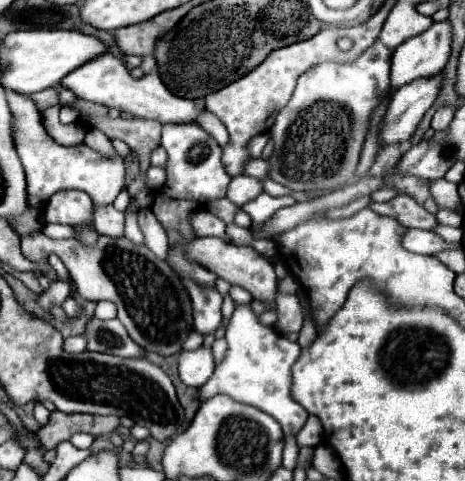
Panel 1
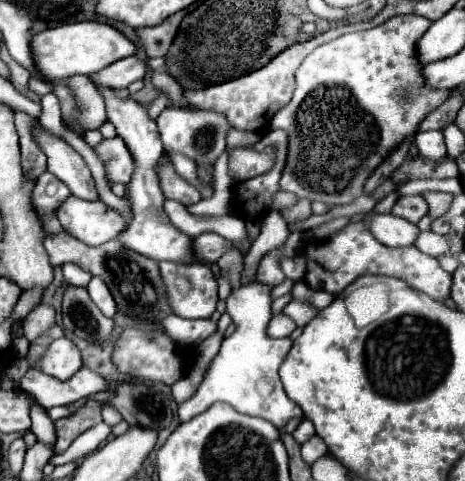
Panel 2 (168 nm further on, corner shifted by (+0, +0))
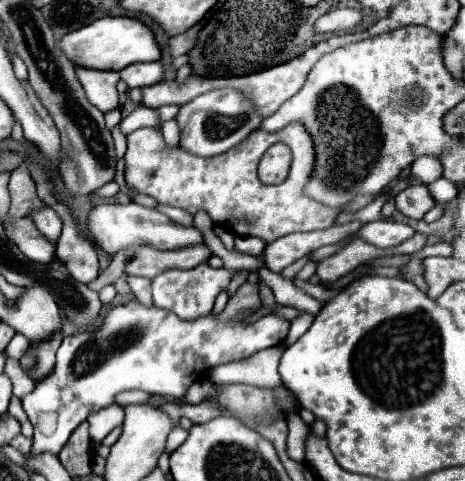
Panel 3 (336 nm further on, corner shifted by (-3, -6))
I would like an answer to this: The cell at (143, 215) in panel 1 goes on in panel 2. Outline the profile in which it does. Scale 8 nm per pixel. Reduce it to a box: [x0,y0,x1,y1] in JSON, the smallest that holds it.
[158,262,218,318]

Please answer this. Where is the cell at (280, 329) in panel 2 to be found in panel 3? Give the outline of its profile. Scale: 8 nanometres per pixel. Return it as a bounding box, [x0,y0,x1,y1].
[21,282,289,456]

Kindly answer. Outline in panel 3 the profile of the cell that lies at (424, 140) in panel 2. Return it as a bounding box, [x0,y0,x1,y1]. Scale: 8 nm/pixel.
[411,154,443,184]

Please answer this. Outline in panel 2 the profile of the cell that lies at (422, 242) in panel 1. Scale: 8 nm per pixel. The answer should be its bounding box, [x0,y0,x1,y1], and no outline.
[364,214,418,246]

